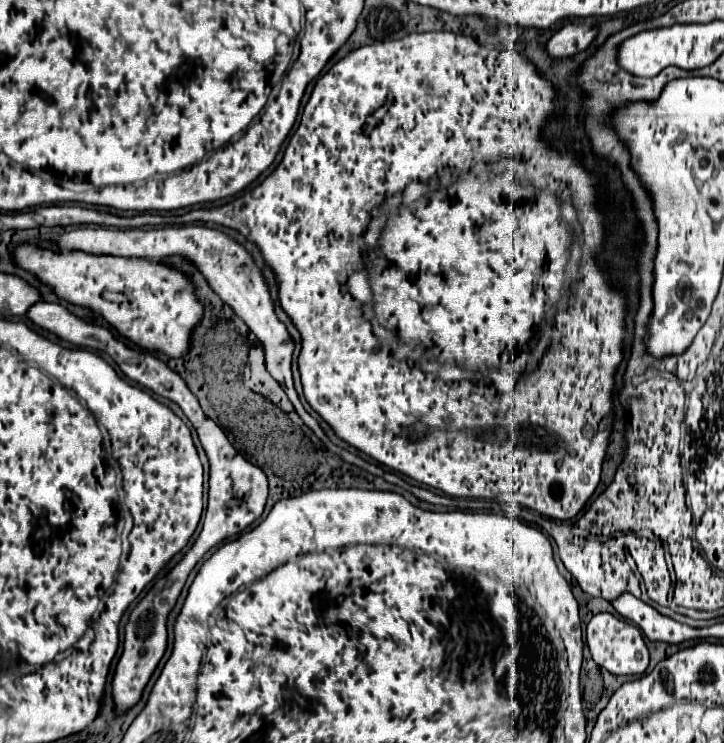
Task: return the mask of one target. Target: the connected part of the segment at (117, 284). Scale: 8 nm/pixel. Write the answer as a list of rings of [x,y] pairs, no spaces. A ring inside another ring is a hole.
[[[30,243],[18,245],[14,263],[36,273],[42,283],[48,283],[58,293],[58,297],[100,311],[122,337],[138,347],[162,351],[170,357],[182,357],[188,351],[190,333],[196,321],[200,321],[200,303],[192,293],[192,283],[180,271],[148,259],[88,255],[80,251],[54,253]]]

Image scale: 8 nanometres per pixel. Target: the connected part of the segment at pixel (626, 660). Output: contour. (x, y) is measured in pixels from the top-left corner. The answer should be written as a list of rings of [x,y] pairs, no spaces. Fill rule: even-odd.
[[[612,613],[594,615],[592,621],[588,623],[586,639],[596,665],[608,669],[614,675],[642,675],[648,669],[650,653],[640,629],[632,623],[626,623],[624,619],[618,619]]]

